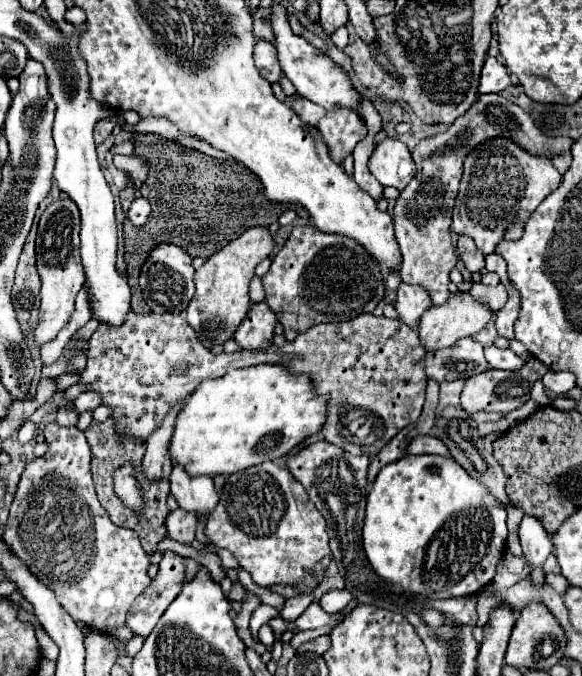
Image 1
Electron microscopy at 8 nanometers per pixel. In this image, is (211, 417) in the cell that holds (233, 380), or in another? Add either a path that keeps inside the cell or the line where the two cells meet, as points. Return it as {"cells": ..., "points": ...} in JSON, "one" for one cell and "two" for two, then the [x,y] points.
{"cells":"one","points":[[215,420]]}

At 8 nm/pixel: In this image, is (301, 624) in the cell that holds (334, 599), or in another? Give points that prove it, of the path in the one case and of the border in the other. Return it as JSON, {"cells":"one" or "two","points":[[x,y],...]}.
{"cells":"two","points":[[317,598],[320,602],[320,605],[322,606],[322,609],[324,609],[326,613],[329,613],[330,615],[338,615]]}

